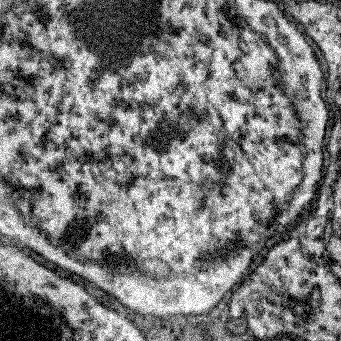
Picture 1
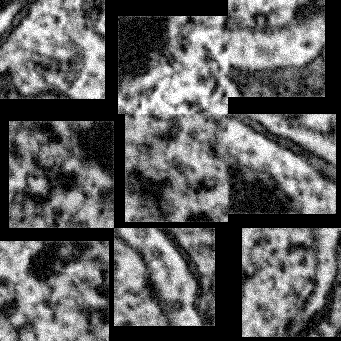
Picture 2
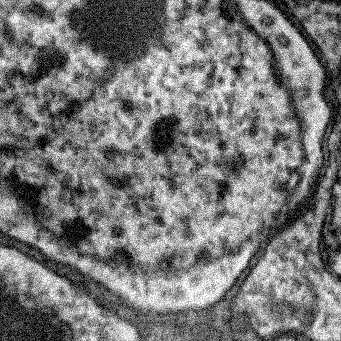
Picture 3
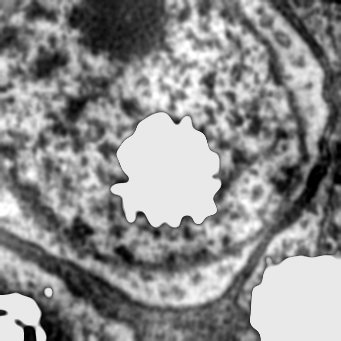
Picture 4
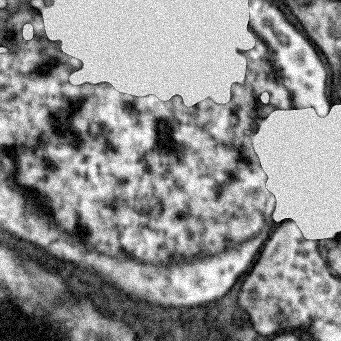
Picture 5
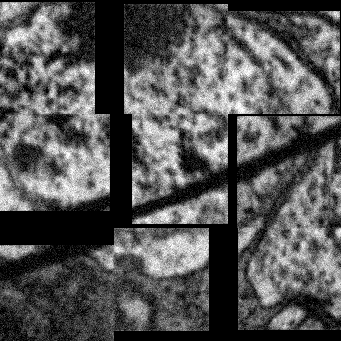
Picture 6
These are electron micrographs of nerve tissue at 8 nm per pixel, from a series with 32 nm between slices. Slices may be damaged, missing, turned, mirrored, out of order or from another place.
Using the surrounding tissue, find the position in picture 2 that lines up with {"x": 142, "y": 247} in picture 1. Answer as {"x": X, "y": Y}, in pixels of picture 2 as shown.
{"x": 239, "y": 3}

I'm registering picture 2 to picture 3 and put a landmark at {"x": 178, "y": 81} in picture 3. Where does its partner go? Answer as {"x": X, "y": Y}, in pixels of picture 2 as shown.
{"x": 182, "y": 96}

